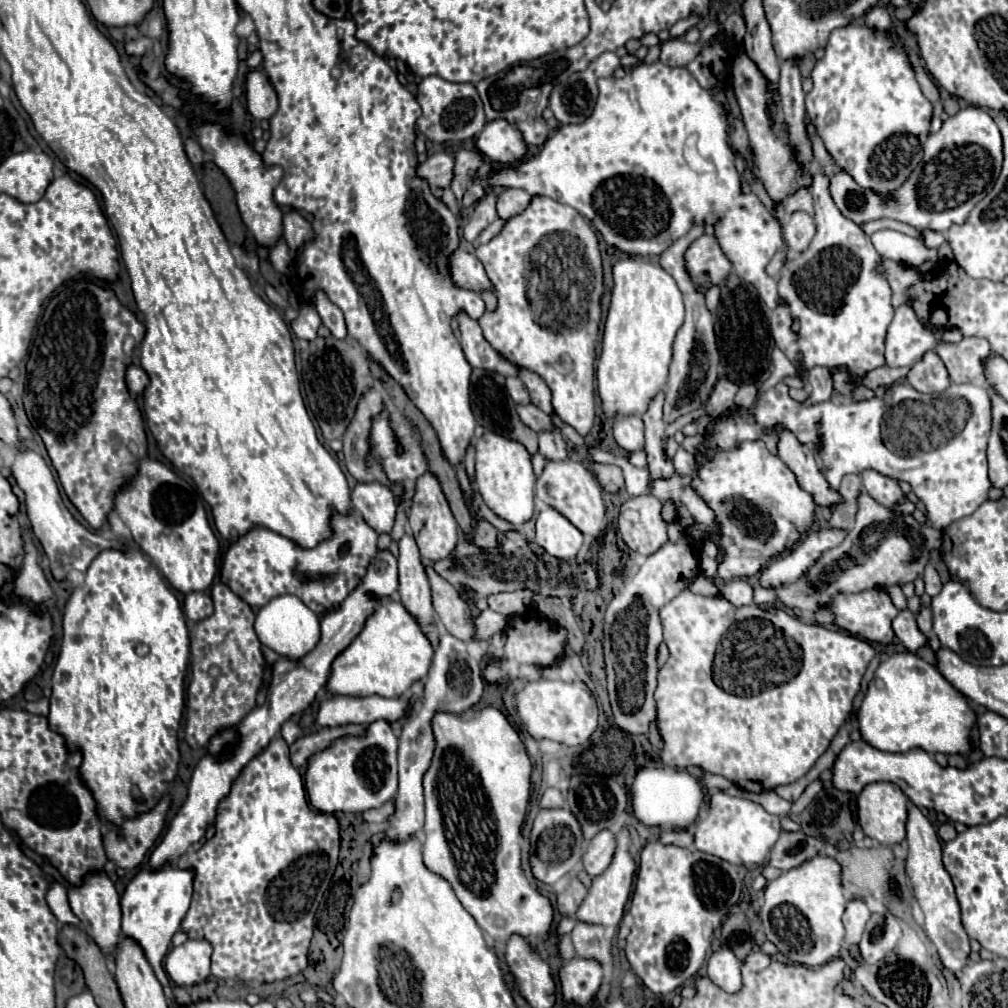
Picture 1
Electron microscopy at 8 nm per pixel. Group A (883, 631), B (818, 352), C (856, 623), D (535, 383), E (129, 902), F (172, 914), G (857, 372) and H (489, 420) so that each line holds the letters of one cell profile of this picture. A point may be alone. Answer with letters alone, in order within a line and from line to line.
A C
B G
D
E F
H

